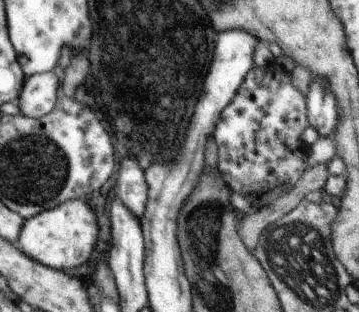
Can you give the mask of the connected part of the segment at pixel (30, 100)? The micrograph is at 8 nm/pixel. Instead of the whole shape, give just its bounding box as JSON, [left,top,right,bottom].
[18,71,58,118]

